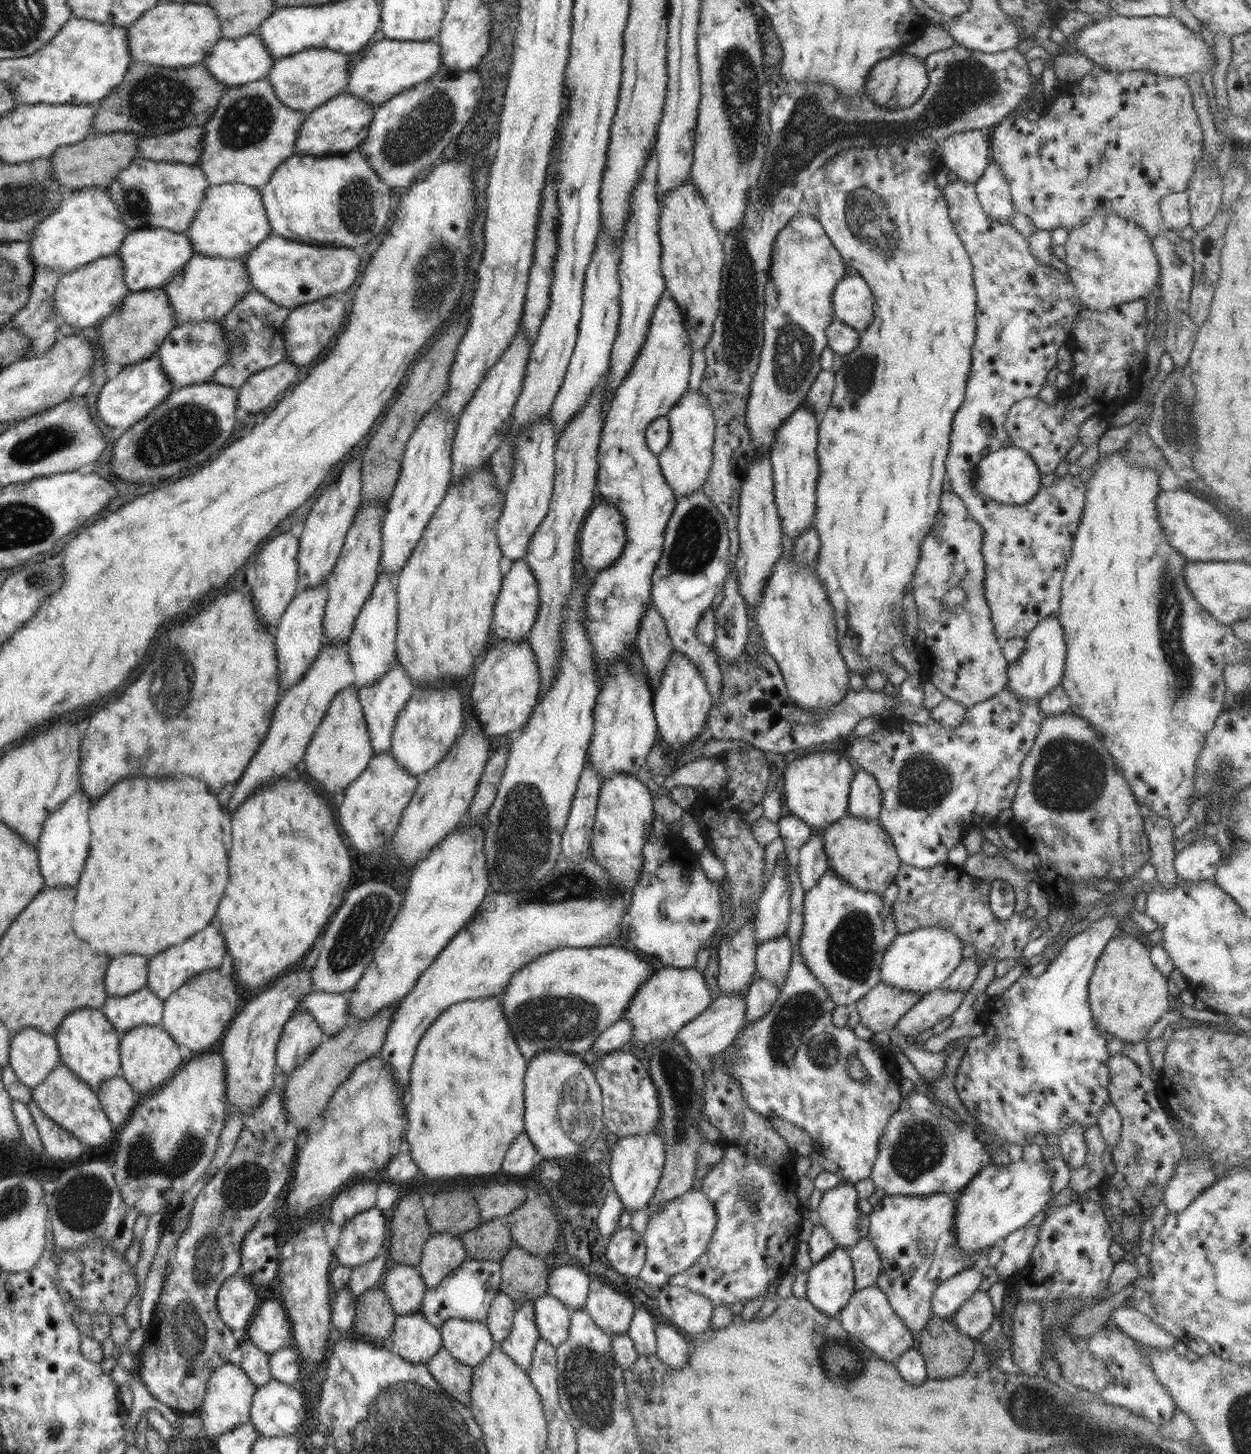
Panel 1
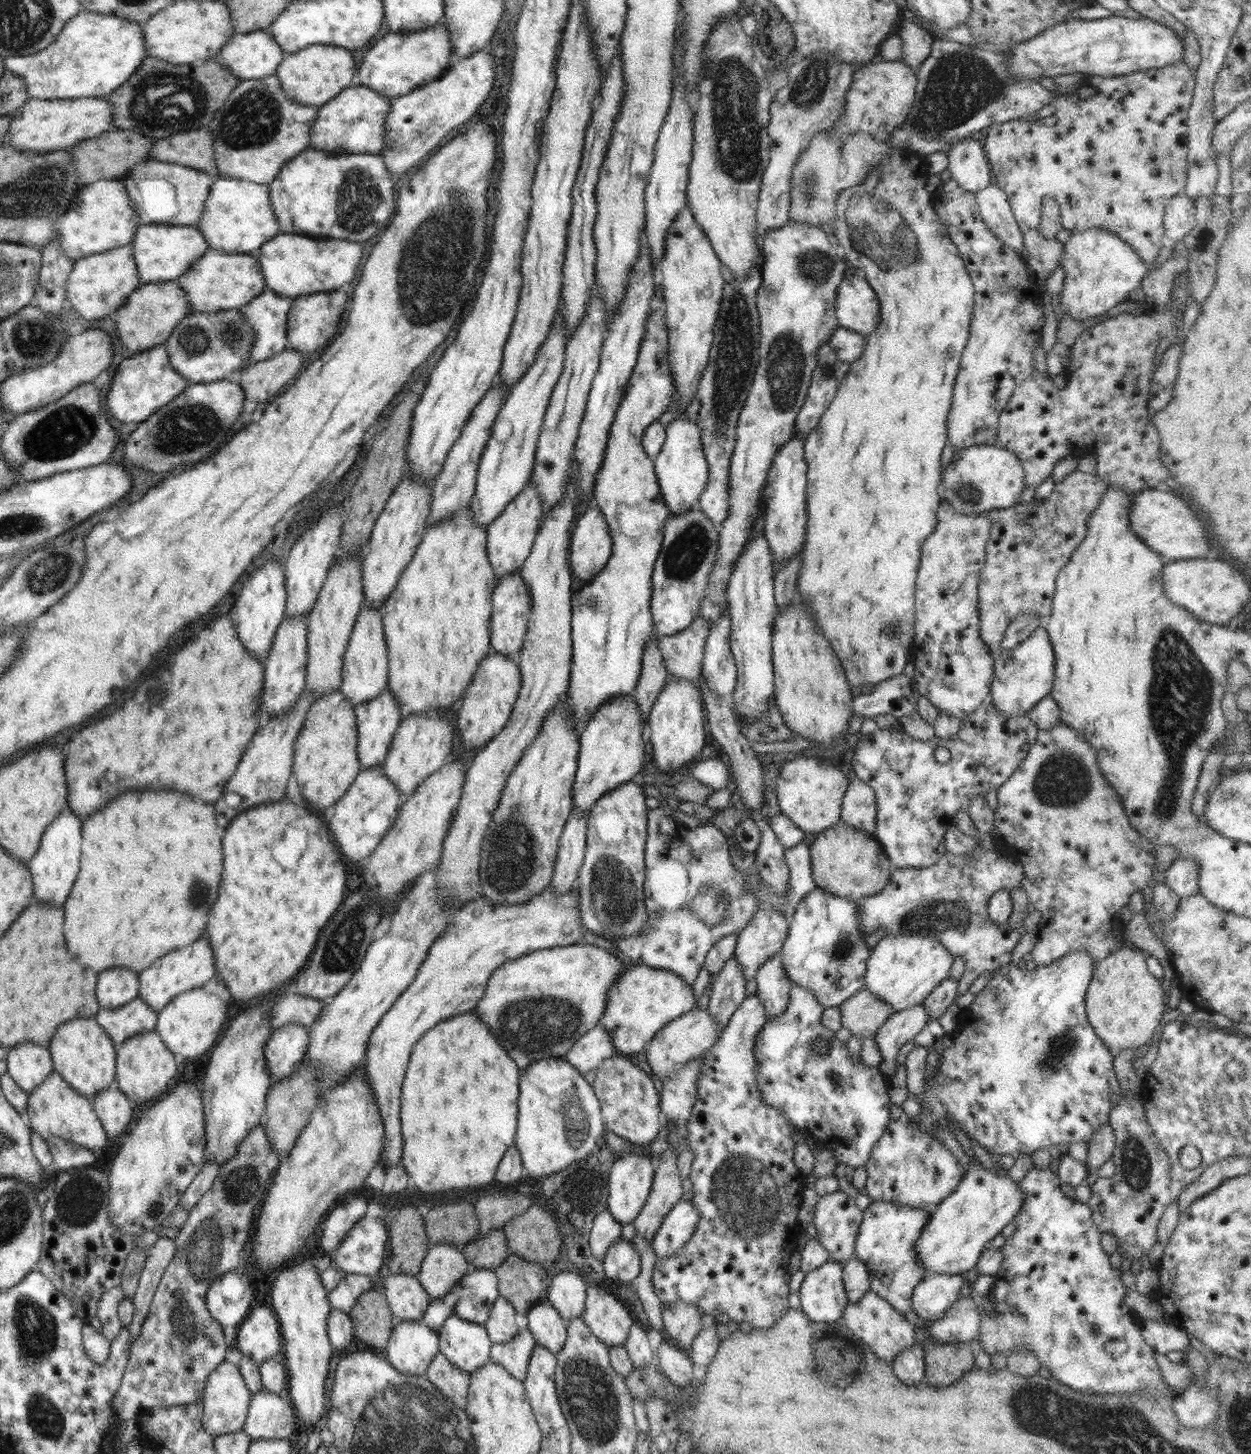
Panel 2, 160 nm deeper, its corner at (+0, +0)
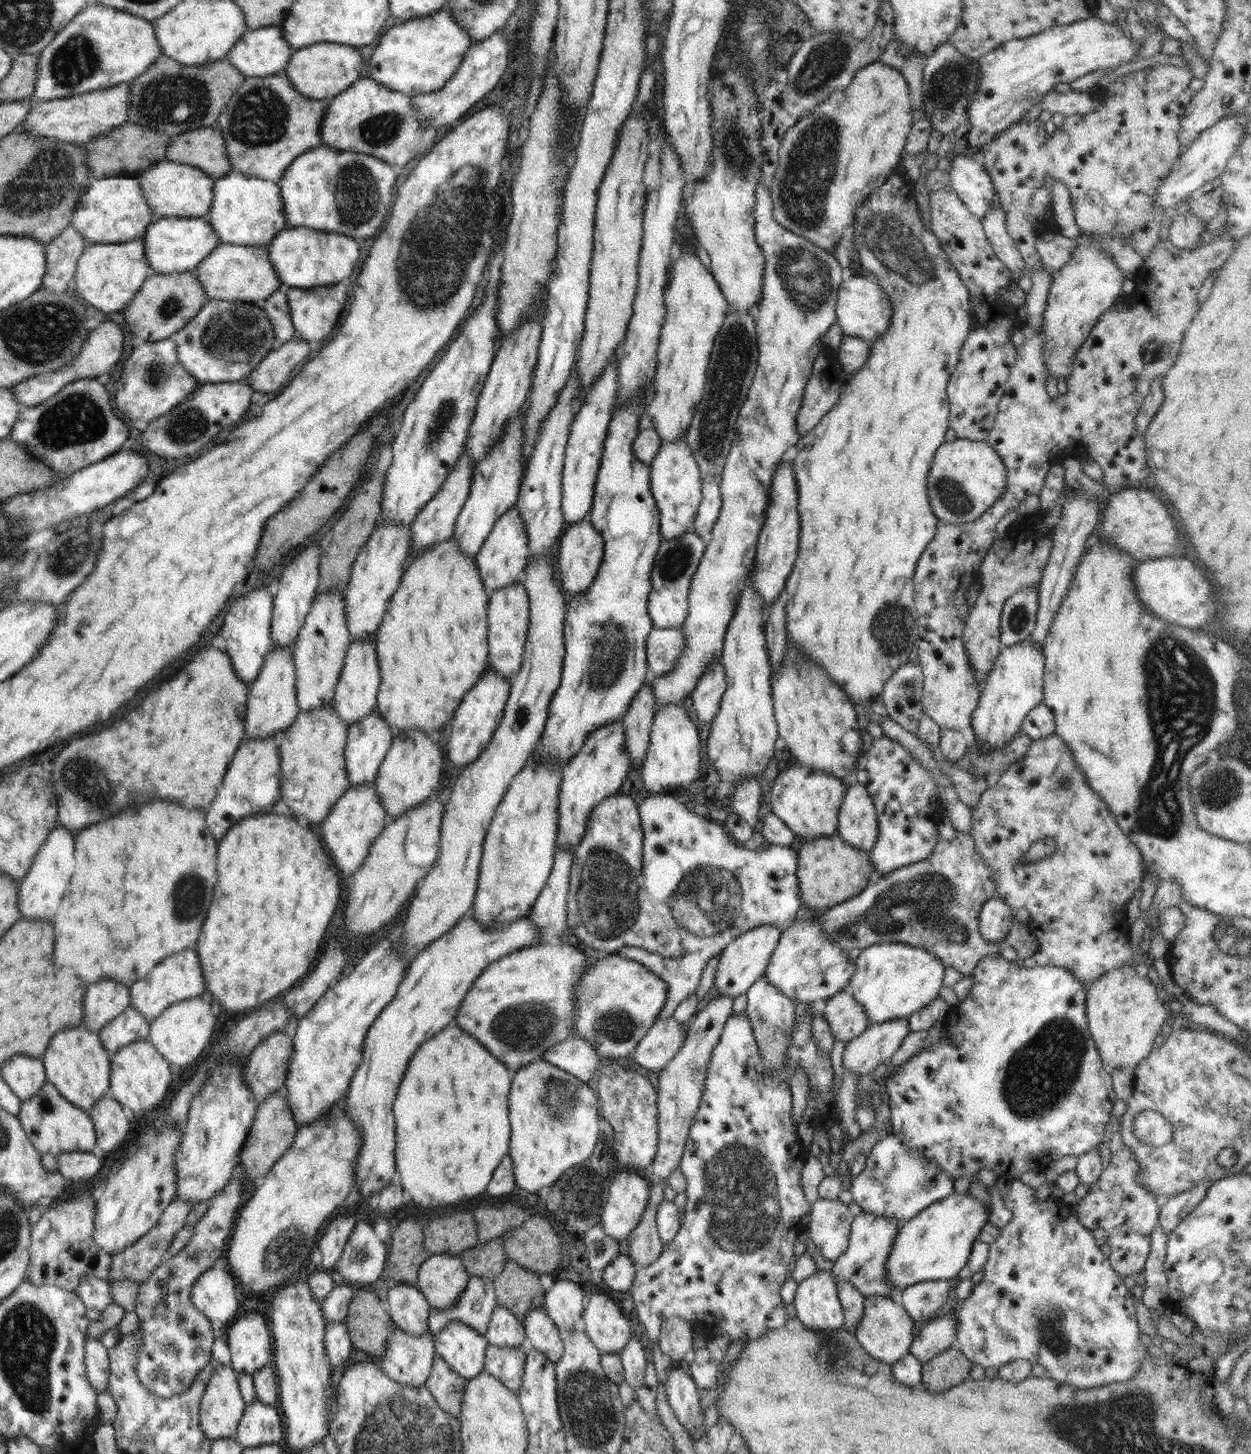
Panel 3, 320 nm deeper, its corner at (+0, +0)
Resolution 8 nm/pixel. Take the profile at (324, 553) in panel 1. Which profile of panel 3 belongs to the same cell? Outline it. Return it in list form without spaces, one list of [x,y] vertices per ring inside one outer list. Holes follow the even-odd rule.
[[[313,545],[304,548],[304,551],[284,568],[278,584],[278,592],[273,598],[273,613],[271,620],[271,639],[273,646],[293,647],[299,630],[305,623],[306,615],[311,609],[313,600],[318,594],[317,584],[319,583],[318,565],[321,548],[324,545]]]

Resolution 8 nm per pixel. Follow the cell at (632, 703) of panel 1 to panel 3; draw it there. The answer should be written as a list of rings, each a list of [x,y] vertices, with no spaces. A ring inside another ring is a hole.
[[[623,718],[599,726],[591,732],[580,752],[568,760],[562,769],[562,784],[558,795],[558,840],[557,849],[572,845],[576,847],[584,837],[588,816],[594,807],[608,796],[617,793],[633,770],[625,748]]]

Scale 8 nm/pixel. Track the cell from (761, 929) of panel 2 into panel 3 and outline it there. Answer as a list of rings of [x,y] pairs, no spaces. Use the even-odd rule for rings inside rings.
[[[758,926],[752,928],[734,939],[719,954],[718,966],[715,968],[713,993],[728,996],[740,996],[761,977],[766,965],[778,944],[782,929],[776,926]]]

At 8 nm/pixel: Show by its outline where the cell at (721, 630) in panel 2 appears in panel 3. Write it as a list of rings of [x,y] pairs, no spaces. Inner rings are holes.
[[[715,660],[709,670],[698,679],[688,704],[696,722],[708,726],[718,712],[723,692],[726,690],[725,670],[721,660]]]

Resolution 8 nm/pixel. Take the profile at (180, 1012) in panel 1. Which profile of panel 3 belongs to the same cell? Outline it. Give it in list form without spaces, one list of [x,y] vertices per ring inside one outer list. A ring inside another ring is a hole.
[[[201,996],[172,1004],[149,1024],[149,1035],[146,1040],[154,1045],[154,1049],[170,1065],[192,1064],[204,1052],[204,1049],[210,1044],[210,1038],[212,1038],[217,1016],[212,1013],[210,1005]]]

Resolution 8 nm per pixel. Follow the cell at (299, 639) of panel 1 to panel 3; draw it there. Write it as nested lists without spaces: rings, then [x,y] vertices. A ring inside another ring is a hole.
[[[274,646],[264,659],[258,676],[250,683],[245,704],[245,739],[269,738],[287,729],[301,711],[296,700],[296,673],[293,649],[290,646]]]

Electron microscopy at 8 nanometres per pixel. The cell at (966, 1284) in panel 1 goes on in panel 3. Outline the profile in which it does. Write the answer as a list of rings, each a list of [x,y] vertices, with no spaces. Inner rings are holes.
[[[948,1280],[924,1281],[902,1292],[901,1305],[913,1321],[928,1320],[949,1297]]]

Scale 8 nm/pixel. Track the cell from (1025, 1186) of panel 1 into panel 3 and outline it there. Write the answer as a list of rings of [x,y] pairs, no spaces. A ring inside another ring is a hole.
[[[965,1188],[933,1202],[915,1217],[902,1222],[886,1262],[888,1281],[894,1291],[890,1299],[900,1303],[902,1292],[917,1283],[957,1279],[960,1270],[968,1264],[974,1241],[989,1221],[989,1213],[990,1204],[974,1198]]]

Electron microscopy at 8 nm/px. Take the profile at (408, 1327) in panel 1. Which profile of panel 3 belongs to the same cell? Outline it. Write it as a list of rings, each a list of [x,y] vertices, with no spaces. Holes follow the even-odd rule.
[[[396,1328],[387,1339],[386,1350],[379,1363],[390,1380],[398,1384],[422,1386],[430,1376],[434,1355],[433,1336],[411,1336]]]

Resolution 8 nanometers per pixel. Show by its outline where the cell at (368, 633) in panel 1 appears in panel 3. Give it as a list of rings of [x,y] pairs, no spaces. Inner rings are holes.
[[[357,640],[349,644],[338,684],[335,686],[333,707],[339,718],[348,725],[356,724],[374,712],[381,683],[375,641]]]

